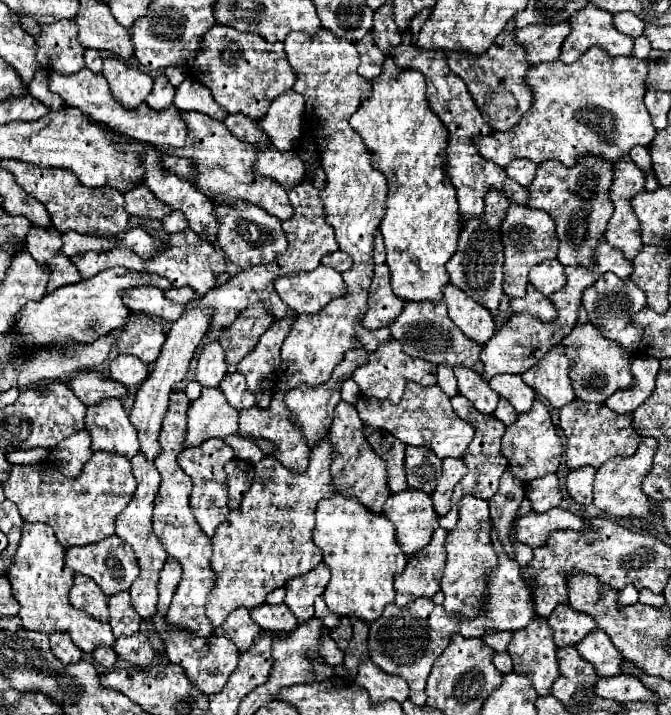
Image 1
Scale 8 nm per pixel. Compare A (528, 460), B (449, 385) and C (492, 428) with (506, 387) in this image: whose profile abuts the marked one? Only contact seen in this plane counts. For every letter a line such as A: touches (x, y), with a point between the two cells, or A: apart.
A: touches (529, 408)
B: apart
C: apart

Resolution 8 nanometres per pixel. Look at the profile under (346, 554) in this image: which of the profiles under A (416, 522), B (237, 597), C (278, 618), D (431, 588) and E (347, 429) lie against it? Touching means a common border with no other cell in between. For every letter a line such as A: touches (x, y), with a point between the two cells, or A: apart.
A: touches (395, 535)
B: touches (314, 526)
C: apart
D: touches (394, 579)
E: touches (359, 501)

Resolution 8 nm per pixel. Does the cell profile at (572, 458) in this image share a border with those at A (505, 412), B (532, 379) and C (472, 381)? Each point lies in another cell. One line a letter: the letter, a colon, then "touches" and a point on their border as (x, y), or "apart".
A: apart
B: touches (566, 403)
C: apart

